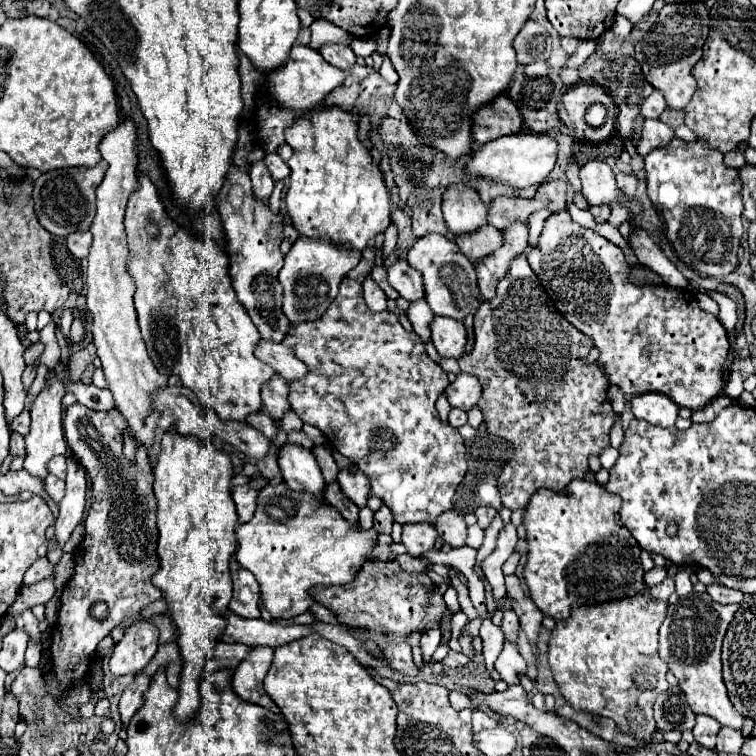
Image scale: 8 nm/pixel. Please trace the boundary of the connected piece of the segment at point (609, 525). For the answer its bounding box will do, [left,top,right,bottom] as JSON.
[523,478,647,620]

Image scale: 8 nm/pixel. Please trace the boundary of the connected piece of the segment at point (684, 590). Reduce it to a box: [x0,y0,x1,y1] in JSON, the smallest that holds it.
[675,568,693,596]

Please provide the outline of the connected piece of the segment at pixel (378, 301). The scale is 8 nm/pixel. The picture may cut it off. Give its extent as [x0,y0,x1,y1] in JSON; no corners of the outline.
[363,274,387,312]

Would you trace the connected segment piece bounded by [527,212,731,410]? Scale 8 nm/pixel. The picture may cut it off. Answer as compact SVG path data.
M555 212L547 218L539 242L527 254L527 260L557 312L593 340L593 346L599 350L595 364L603 370L609 384L621 388L627 398L659 392L669 396L677 406L697 410L721 394L723 366L729 358L731 344L717 316L701 310L695 294L667 284L635 284L621 248L597 232L581 228L571 220L569 212Z

